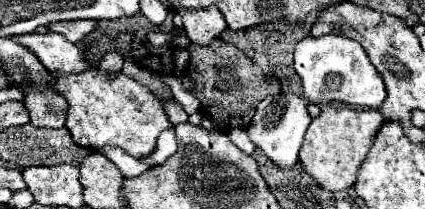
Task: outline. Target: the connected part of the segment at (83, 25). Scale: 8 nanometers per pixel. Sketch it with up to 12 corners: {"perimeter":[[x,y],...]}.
{"perimeter":[[59,21],[49,29],[67,41],[81,41],[97,21]]}

